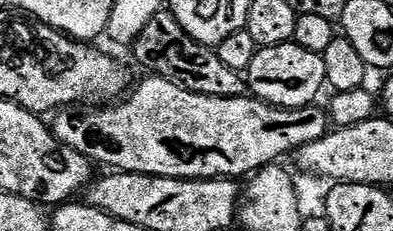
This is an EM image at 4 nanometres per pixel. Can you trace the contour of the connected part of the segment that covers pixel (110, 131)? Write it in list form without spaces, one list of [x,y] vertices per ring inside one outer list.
[[[150,75],[148,79],[122,104],[97,106],[94,112],[85,112],[82,116],[72,116],[69,110],[58,111],[52,117],[54,120],[51,120],[55,138],[71,146],[71,150],[79,150],[79,154],[83,154],[90,162],[106,164],[109,170],[144,176],[166,176],[176,180],[213,180],[248,177],[256,173],[257,169],[280,161],[277,159],[284,152],[292,153],[302,145],[318,140],[327,131],[326,113],[322,109],[320,112],[317,106],[277,108],[249,94],[204,96],[183,90],[161,76]]]

